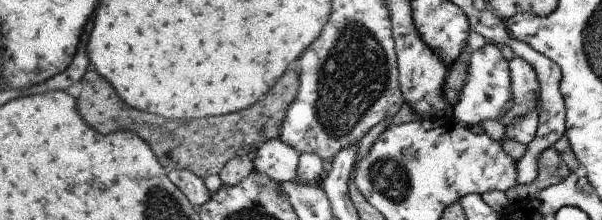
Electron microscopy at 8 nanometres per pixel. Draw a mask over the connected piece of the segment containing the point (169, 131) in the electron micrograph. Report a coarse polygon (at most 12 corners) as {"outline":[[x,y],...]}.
{"outline":[[87,69],[81,118],[134,132],[168,171],[202,179],[279,139],[300,76],[252,107],[175,120],[129,107]]}

